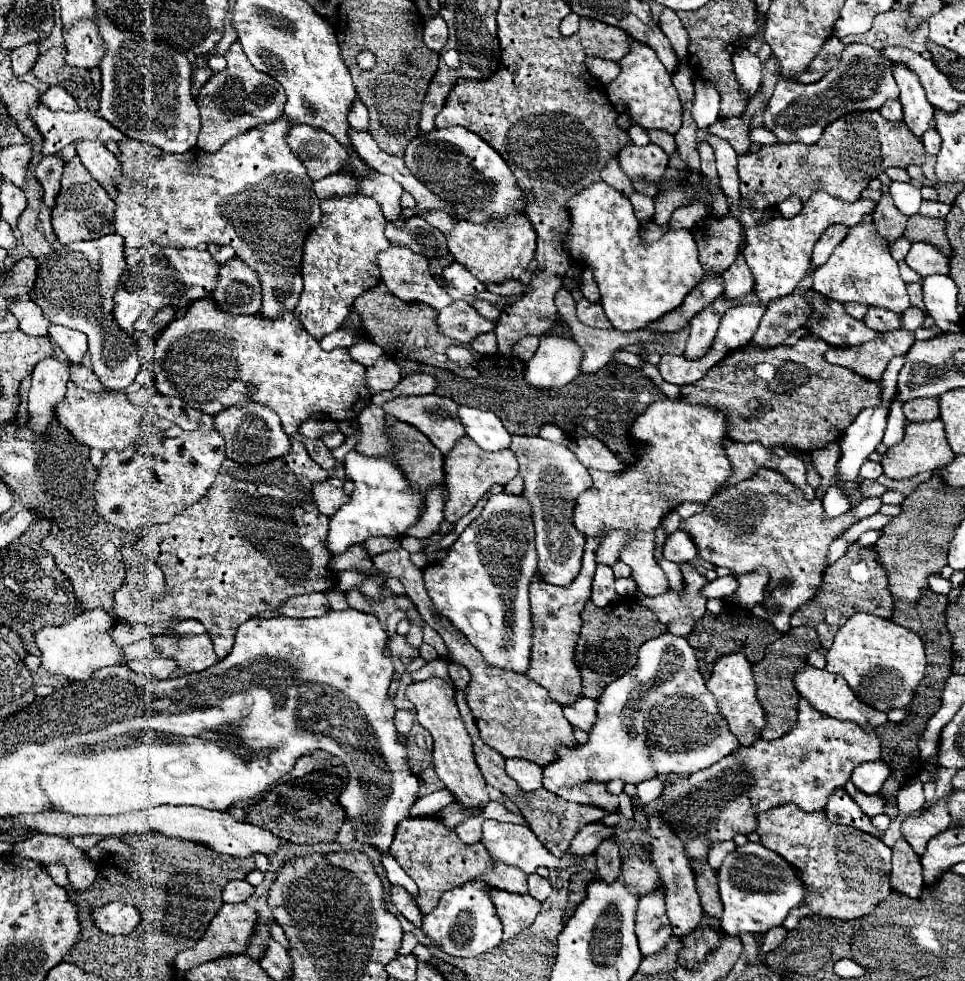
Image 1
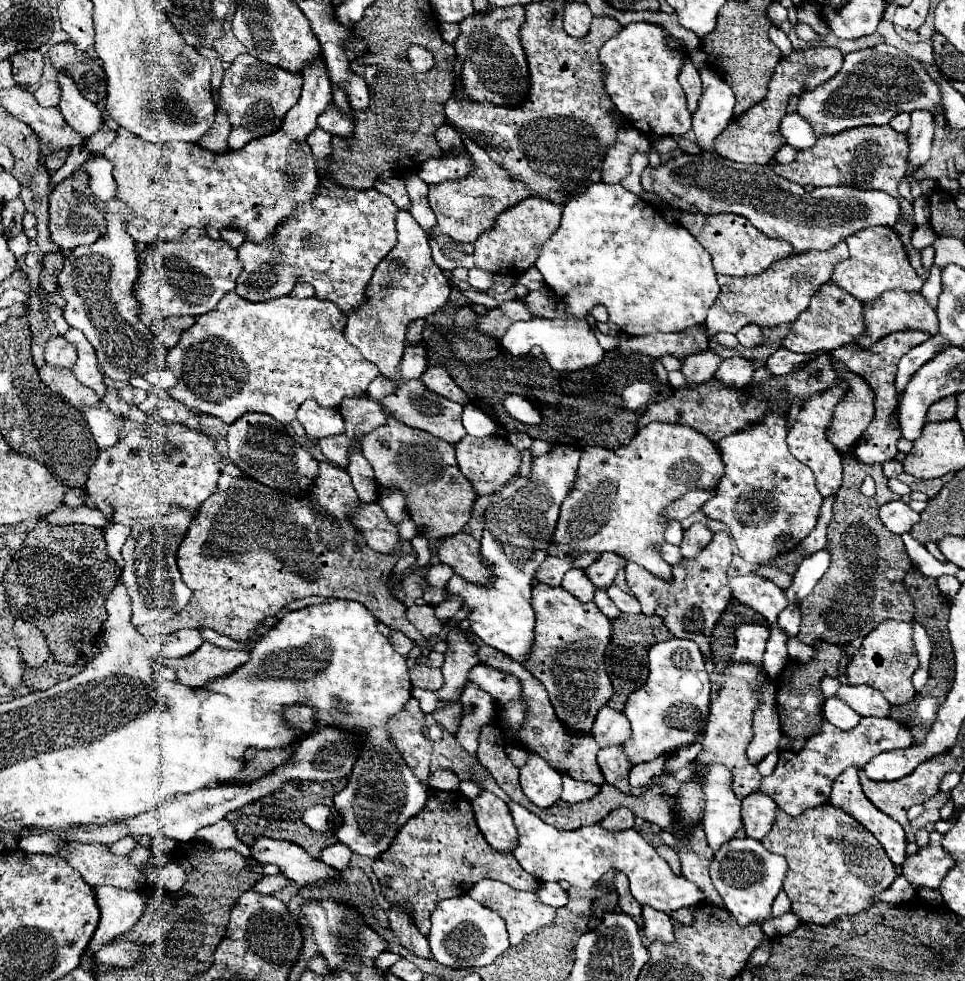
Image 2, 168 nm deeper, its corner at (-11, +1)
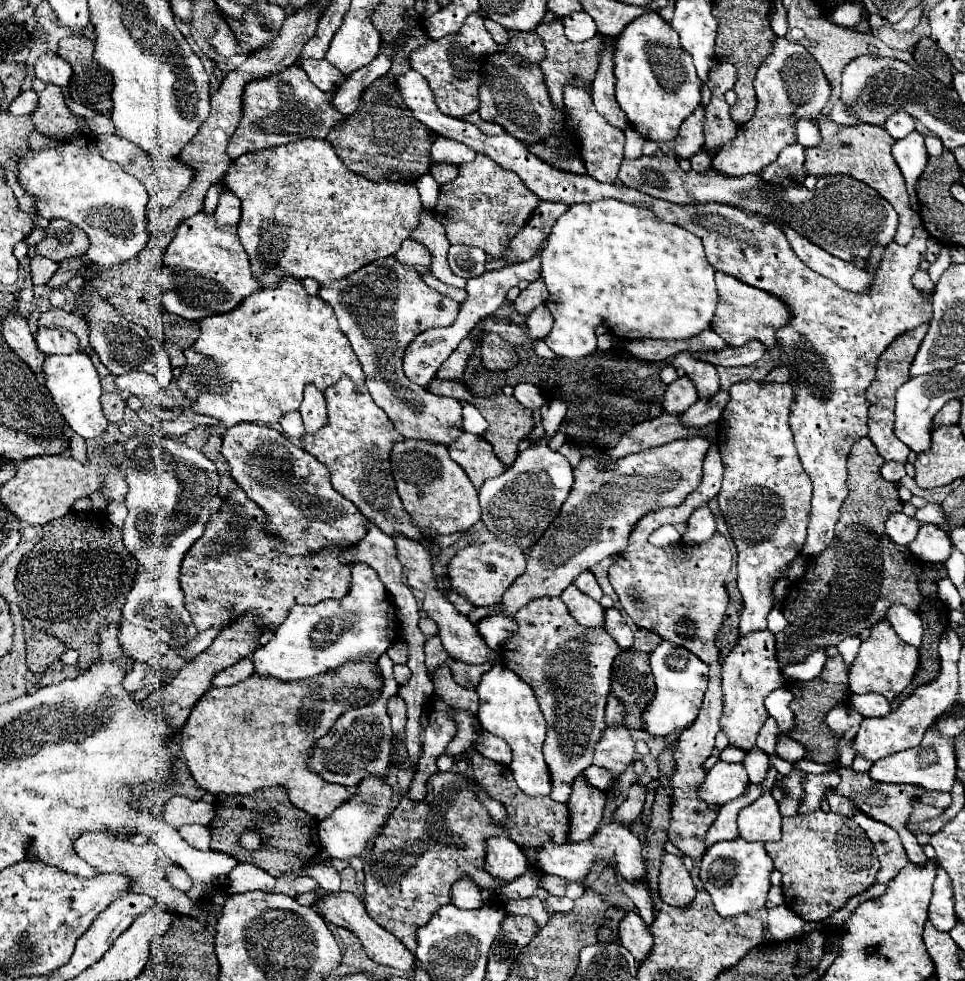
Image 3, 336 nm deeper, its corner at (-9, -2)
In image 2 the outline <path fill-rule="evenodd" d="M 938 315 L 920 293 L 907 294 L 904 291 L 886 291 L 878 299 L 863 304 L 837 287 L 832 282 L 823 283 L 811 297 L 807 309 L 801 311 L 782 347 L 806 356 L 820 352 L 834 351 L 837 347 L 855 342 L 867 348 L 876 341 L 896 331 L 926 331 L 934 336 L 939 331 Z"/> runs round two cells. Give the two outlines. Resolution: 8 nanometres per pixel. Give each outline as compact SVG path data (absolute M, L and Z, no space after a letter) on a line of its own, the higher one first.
M832 282L823 283L811 297L807 309L801 311L782 347L806 356L820 352L834 351L837 347L848 345L865 336L867 327L863 317L863 303L837 287Z
M886 291L886 294L881 295L878 299L863 304L863 317L867 327L865 336L855 340L858 346L867 348L873 346L876 341L894 333L896 331L908 331L915 329L917 331L926 331L934 336L939 331L938 315L936 310L933 310L927 301L923 299L920 293L907 294L904 291Z

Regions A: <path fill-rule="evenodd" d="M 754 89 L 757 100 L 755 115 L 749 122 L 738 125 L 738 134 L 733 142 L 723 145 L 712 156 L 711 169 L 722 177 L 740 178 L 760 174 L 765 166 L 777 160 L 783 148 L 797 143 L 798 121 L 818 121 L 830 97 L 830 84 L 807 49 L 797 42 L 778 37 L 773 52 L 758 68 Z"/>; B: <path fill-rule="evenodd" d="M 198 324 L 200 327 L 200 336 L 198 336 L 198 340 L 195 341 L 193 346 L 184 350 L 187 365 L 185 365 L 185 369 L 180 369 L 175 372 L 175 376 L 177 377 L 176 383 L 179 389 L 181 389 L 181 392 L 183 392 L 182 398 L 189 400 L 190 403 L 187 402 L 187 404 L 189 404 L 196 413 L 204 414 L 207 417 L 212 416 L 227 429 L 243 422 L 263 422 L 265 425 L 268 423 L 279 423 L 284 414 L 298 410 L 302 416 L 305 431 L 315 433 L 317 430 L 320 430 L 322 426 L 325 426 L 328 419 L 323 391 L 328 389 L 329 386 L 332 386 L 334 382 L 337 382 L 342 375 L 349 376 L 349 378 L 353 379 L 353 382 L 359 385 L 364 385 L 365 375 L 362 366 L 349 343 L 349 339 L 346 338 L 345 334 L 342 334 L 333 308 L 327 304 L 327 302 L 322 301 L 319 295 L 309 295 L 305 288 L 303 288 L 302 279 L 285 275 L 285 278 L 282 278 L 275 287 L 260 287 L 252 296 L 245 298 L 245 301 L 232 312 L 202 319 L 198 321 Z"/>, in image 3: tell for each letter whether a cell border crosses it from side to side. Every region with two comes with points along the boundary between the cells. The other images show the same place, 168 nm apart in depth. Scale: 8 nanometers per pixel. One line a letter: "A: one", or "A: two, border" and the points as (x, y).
A: one
B: two, border (322, 391), (315, 384), (308, 383), (303, 388), (303, 396), (298, 409)

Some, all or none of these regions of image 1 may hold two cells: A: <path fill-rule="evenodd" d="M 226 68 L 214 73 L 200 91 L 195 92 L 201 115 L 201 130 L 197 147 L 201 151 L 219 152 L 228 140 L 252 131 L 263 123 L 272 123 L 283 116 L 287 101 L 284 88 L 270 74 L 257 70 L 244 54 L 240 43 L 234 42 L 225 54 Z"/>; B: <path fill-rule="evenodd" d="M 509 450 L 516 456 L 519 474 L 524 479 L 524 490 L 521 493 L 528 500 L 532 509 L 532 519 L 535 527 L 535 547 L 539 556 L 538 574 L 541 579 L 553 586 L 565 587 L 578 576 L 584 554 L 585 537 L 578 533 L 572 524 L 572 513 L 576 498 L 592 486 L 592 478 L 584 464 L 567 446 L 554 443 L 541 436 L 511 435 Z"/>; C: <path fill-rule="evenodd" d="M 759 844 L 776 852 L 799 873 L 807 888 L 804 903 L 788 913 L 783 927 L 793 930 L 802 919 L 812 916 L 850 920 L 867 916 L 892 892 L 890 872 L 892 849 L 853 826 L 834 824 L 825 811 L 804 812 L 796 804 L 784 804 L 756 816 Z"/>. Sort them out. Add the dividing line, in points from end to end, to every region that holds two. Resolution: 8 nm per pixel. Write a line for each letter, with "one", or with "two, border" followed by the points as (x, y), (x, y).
A: one
B: one
C: one

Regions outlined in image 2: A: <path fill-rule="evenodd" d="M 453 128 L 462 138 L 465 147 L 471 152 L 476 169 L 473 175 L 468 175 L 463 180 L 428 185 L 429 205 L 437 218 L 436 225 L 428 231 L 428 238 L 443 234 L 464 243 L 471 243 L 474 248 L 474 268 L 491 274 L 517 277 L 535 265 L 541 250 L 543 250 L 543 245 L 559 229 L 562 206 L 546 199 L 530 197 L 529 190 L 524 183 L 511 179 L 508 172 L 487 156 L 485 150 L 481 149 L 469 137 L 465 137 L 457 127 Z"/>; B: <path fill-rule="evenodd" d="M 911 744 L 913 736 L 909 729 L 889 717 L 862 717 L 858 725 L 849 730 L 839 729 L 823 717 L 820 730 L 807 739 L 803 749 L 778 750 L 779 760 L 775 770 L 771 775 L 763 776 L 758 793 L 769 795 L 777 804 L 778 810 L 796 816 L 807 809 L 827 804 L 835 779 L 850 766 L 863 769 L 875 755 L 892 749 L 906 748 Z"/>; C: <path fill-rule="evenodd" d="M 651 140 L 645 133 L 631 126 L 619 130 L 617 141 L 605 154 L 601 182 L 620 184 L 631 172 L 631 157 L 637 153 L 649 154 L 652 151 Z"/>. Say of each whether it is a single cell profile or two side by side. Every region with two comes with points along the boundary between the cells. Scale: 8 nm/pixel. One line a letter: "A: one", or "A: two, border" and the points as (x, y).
A: two, border (529, 197), (523, 198), (505, 208), (494, 219), (491, 226), (483, 230), (471, 243)
B: one
C: one

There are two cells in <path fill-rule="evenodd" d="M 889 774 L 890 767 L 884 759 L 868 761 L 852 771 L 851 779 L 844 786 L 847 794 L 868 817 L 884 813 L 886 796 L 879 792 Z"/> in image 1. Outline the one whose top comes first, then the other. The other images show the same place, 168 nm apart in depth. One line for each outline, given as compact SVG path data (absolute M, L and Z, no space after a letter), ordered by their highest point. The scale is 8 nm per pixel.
M884 759L872 760L859 764L859 767L852 771L850 781L864 794L879 794L889 774L890 767L884 762Z
M850 780L846 783L844 789L868 817L874 817L884 813L886 796L880 794L864 794L861 790L855 788L855 784Z

